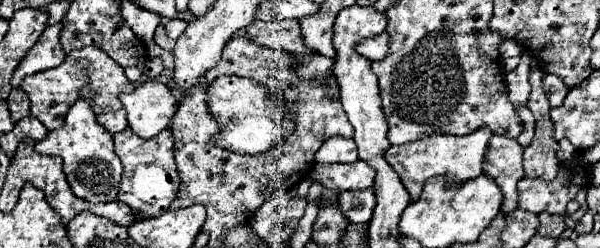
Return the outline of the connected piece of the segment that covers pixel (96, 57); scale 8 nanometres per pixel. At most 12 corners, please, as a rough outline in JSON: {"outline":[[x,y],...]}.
{"outline":[[95,46],[21,82],[31,116],[63,124],[79,98],[95,114],[119,110],[135,90]]}

